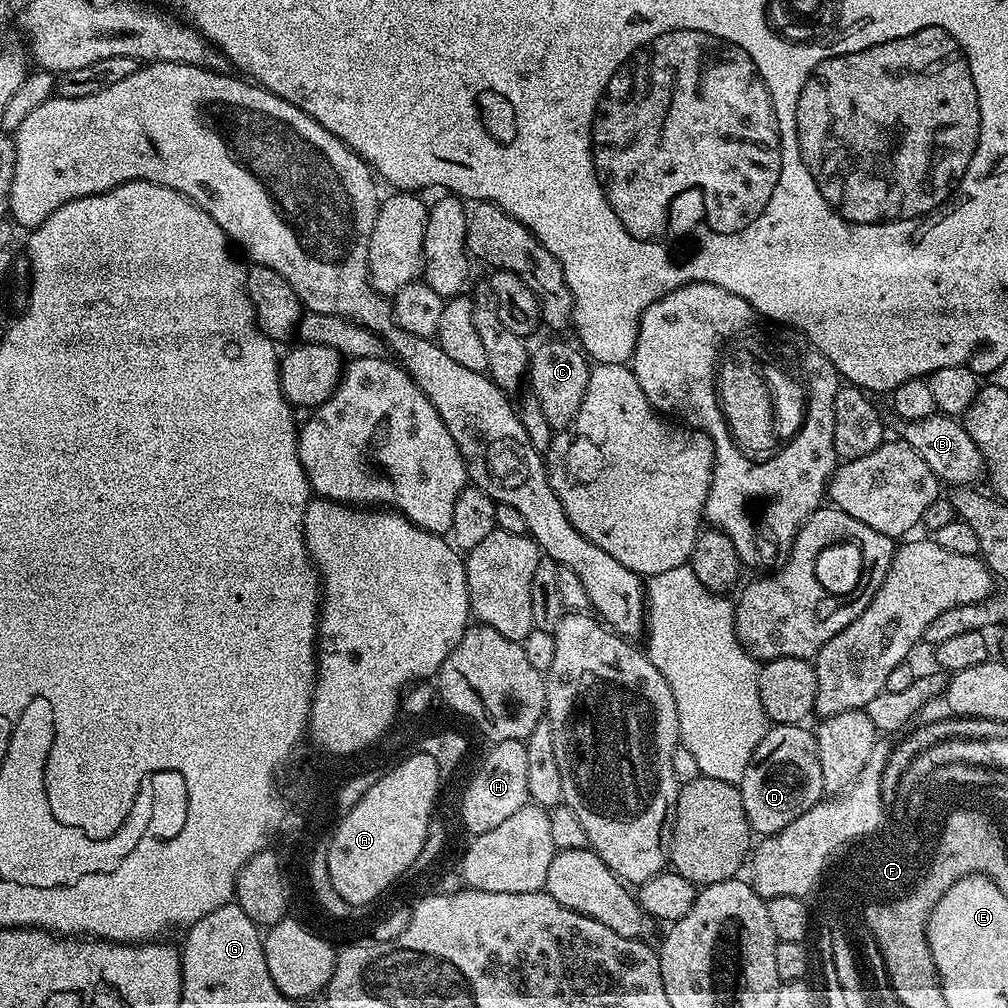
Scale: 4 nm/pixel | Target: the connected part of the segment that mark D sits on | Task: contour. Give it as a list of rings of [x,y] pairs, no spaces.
[[[803,723],[772,724],[758,742],[746,774],[738,785],[742,794],[742,806],[746,810],[748,824],[753,833],[761,837],[781,832],[794,818],[806,814],[815,804],[825,799],[826,789],[822,778],[822,762],[818,762],[818,746],[811,727]]]

